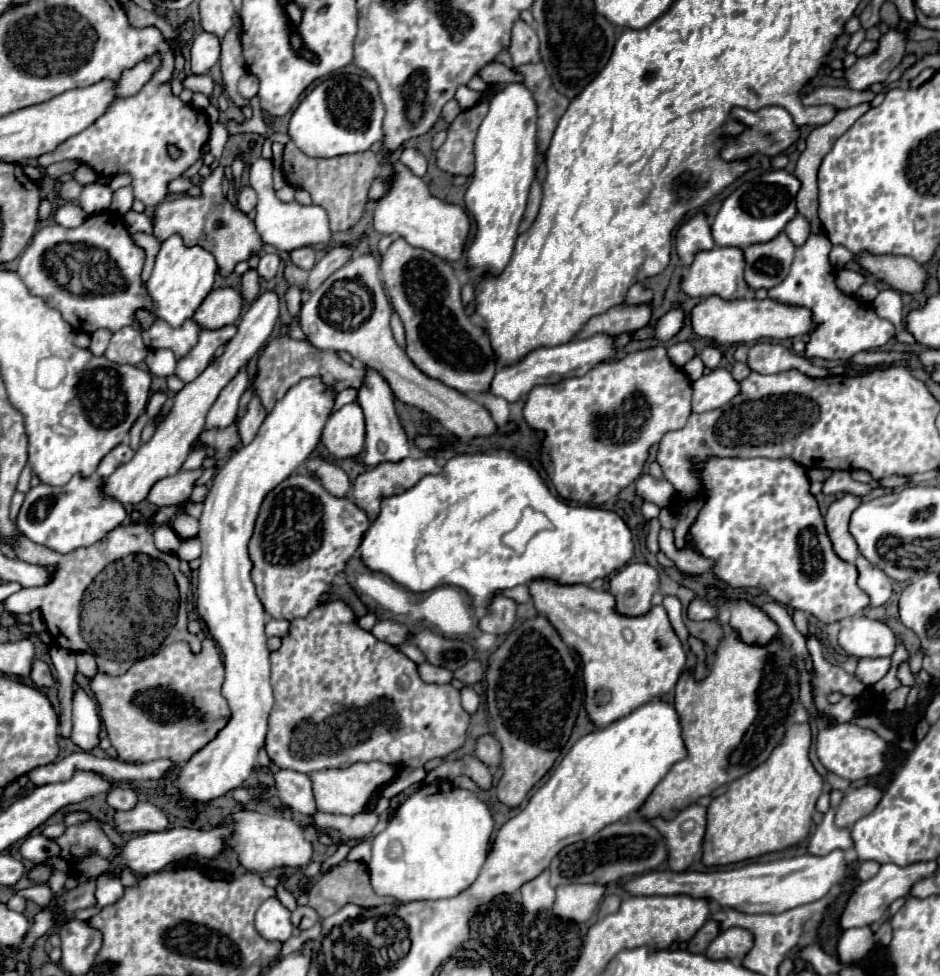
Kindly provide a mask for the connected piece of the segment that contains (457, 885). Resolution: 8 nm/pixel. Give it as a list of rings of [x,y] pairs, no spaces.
[[[449,782],[423,784],[399,806],[389,826],[373,838],[373,858],[367,864],[373,890],[379,896],[393,896],[401,902],[441,900],[461,894],[477,880],[483,868],[489,854],[493,824],[495,822],[487,804],[481,802],[475,792],[455,788]]]

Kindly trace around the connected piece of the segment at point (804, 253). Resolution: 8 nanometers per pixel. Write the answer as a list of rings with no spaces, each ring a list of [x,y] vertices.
[[[811,234],[803,246],[795,248],[795,260],[789,276],[777,288],[769,290],[769,298],[781,300],[783,304],[801,304],[805,308],[813,308],[813,316],[821,320],[821,328],[813,332],[805,348],[807,358],[849,360],[857,352],[877,350],[885,346],[895,336],[895,326],[889,320],[879,318],[869,304],[863,304],[837,288],[835,270],[829,262],[829,252],[829,238],[825,234]]]

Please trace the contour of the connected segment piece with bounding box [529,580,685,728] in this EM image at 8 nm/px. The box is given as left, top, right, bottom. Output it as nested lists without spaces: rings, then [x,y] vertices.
[[[535,580],[529,584],[533,604],[539,614],[543,614],[559,632],[563,642],[573,648],[581,658],[583,684],[585,684],[585,710],[591,724],[605,728],[611,722],[625,718],[629,712],[649,702],[651,698],[659,698],[673,690],[681,672],[685,670],[685,650],[681,640],[671,628],[667,612],[663,606],[653,606],[643,616],[625,616],[615,610],[615,596],[607,590],[593,590],[589,586],[559,586],[549,584],[549,580]]]

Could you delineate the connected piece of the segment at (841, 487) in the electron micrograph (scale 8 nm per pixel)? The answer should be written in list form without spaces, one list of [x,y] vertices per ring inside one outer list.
[[[835,470],[831,474],[831,478],[825,482],[823,486],[823,492],[825,494],[837,494],[837,492],[849,492],[849,494],[857,494],[857,496],[867,496],[871,490],[879,488],[879,482],[873,480],[869,484],[861,484],[861,482],[855,482],[851,480],[849,472],[847,470]]]

